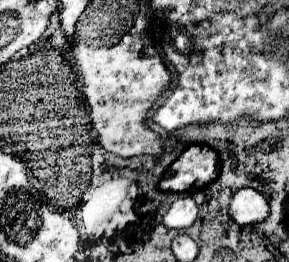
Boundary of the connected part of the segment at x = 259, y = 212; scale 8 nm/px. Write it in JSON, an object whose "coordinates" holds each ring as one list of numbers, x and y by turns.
{"coordinates":[[241,188,233,194,229,202,229,216,233,222,245,226,245,224,257,224,265,220,269,214,269,204,265,196,253,188]]}

